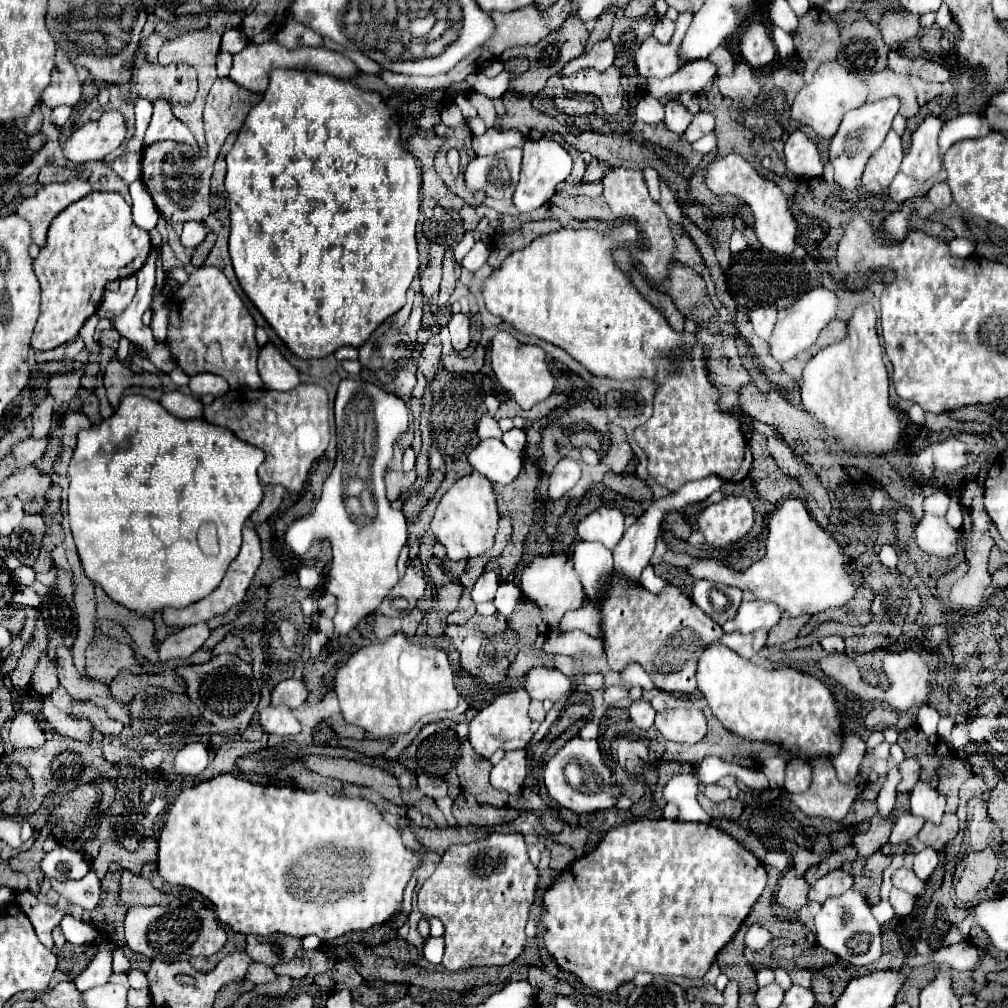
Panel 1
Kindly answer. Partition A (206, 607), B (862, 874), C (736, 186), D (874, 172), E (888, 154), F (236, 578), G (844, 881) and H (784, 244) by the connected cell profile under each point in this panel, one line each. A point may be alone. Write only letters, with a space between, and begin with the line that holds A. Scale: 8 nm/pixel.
A F
B
C H
D E
G

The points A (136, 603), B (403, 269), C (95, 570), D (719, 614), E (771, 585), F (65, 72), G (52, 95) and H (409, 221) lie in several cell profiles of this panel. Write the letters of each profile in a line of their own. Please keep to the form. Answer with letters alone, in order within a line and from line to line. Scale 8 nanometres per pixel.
A C
B H
D
E
F G

